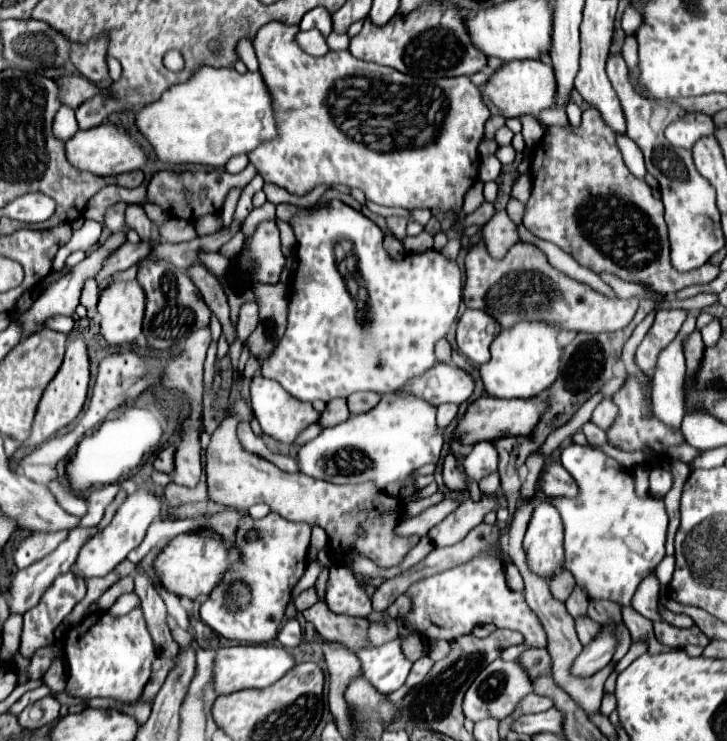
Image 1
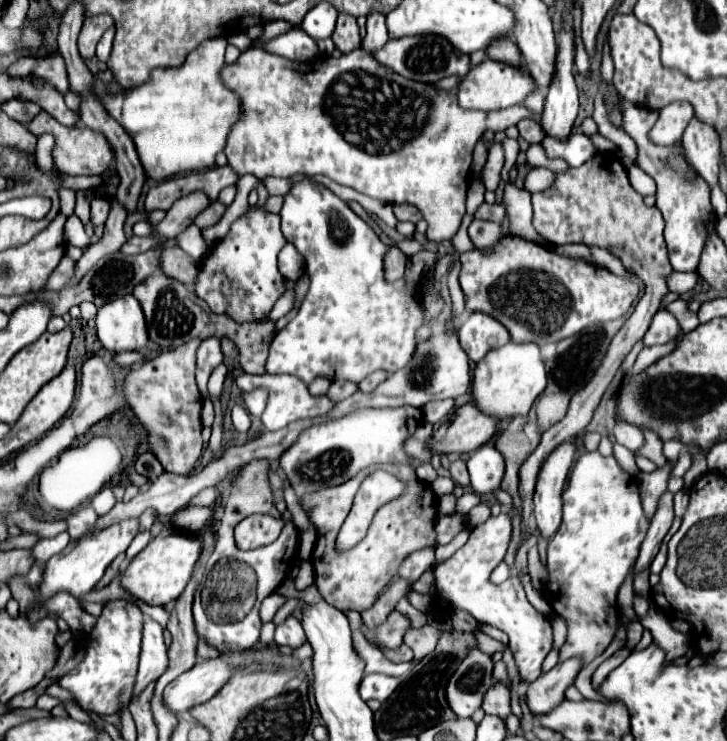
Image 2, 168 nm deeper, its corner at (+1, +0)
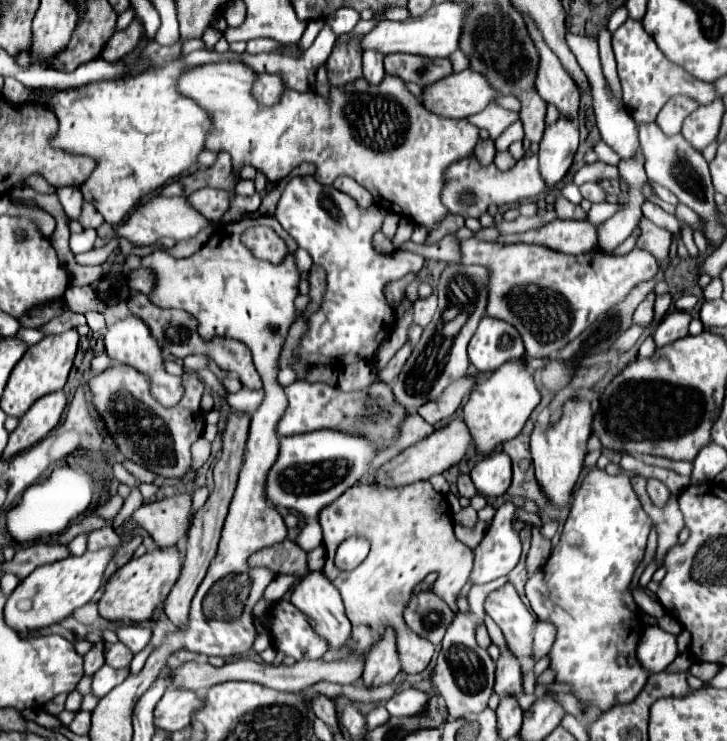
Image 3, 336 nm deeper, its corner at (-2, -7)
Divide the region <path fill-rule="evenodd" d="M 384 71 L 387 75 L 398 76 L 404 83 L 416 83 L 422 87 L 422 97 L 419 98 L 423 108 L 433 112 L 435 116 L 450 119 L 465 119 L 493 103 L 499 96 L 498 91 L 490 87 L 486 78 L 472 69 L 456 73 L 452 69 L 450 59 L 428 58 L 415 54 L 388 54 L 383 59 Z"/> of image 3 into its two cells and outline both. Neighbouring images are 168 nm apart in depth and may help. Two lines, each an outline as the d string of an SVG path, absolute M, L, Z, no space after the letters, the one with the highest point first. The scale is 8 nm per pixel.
M404 53L386 55L383 66L387 75L398 76L404 83L416 83L420 87L438 82L453 72L450 59L447 57L428 58Z
M465 69L458 73L453 71L452 74L441 78L438 82L422 87L422 97L419 99L422 107L433 112L435 116L465 119L489 106L496 96L499 96L498 91L490 87L482 74L472 69Z

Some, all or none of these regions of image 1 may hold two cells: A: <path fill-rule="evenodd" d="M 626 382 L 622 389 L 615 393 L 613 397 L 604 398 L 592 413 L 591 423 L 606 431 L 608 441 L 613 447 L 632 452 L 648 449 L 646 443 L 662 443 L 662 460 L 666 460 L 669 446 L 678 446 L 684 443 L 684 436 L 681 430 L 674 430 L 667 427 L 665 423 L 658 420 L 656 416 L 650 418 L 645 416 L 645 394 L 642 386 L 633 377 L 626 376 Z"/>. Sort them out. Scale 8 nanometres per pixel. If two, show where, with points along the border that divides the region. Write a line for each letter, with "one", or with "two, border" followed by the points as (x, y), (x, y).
A: two, border (610, 400), (616, 406), (617, 413), (612, 424), (605, 430)

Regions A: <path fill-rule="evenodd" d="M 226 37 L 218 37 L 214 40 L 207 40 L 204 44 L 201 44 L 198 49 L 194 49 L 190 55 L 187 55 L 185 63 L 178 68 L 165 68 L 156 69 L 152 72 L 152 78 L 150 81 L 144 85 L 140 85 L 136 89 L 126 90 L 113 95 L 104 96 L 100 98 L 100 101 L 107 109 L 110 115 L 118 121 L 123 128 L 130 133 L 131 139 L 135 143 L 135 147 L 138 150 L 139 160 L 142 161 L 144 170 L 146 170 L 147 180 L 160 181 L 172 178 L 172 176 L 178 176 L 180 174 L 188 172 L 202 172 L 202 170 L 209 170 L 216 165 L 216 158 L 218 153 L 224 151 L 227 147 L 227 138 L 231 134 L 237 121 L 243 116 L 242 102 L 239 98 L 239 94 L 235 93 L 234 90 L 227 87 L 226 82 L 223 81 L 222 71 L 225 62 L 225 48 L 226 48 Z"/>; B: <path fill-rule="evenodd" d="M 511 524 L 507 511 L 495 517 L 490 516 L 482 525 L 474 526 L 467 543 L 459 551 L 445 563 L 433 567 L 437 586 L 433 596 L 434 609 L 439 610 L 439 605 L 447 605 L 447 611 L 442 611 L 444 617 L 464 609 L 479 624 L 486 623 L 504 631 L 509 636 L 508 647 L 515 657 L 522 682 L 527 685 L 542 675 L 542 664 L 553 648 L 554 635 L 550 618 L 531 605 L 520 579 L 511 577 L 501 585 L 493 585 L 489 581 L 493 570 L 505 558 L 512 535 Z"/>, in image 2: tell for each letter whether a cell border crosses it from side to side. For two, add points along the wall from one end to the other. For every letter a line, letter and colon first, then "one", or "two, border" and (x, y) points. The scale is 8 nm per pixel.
A: one
B: one

